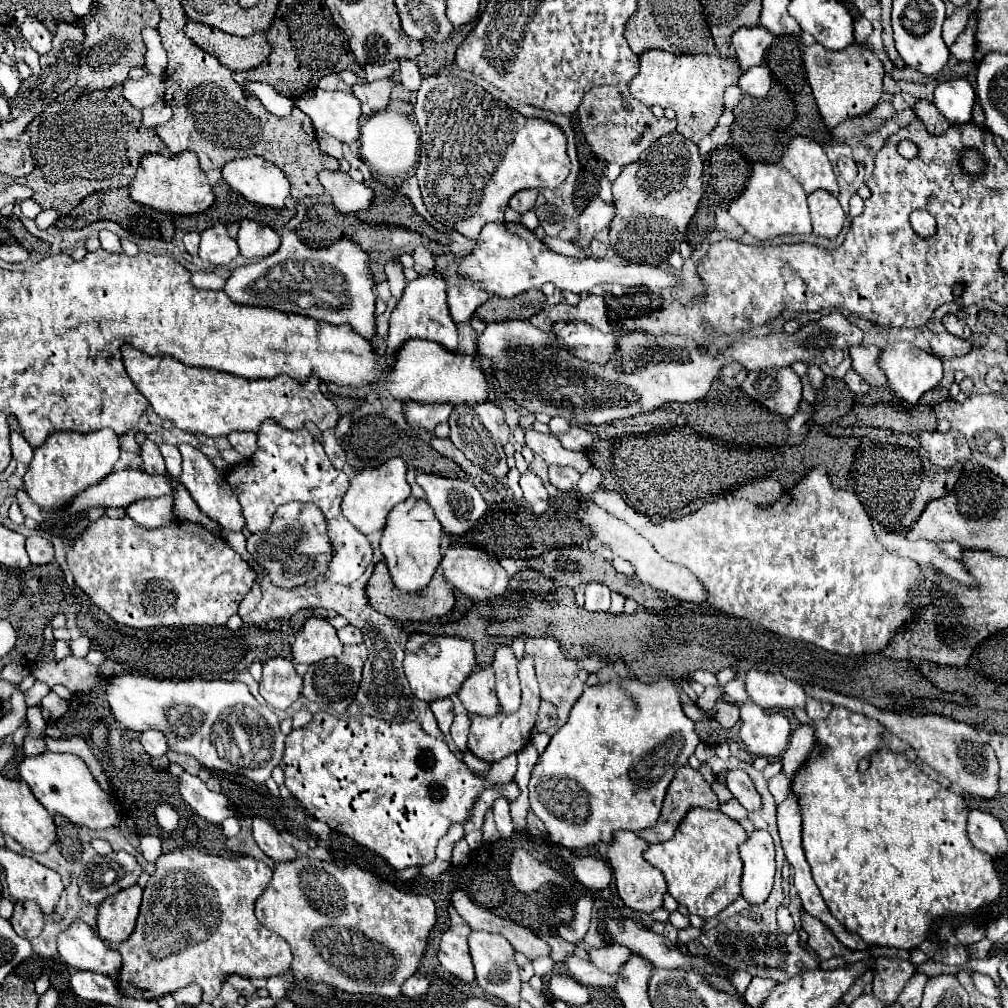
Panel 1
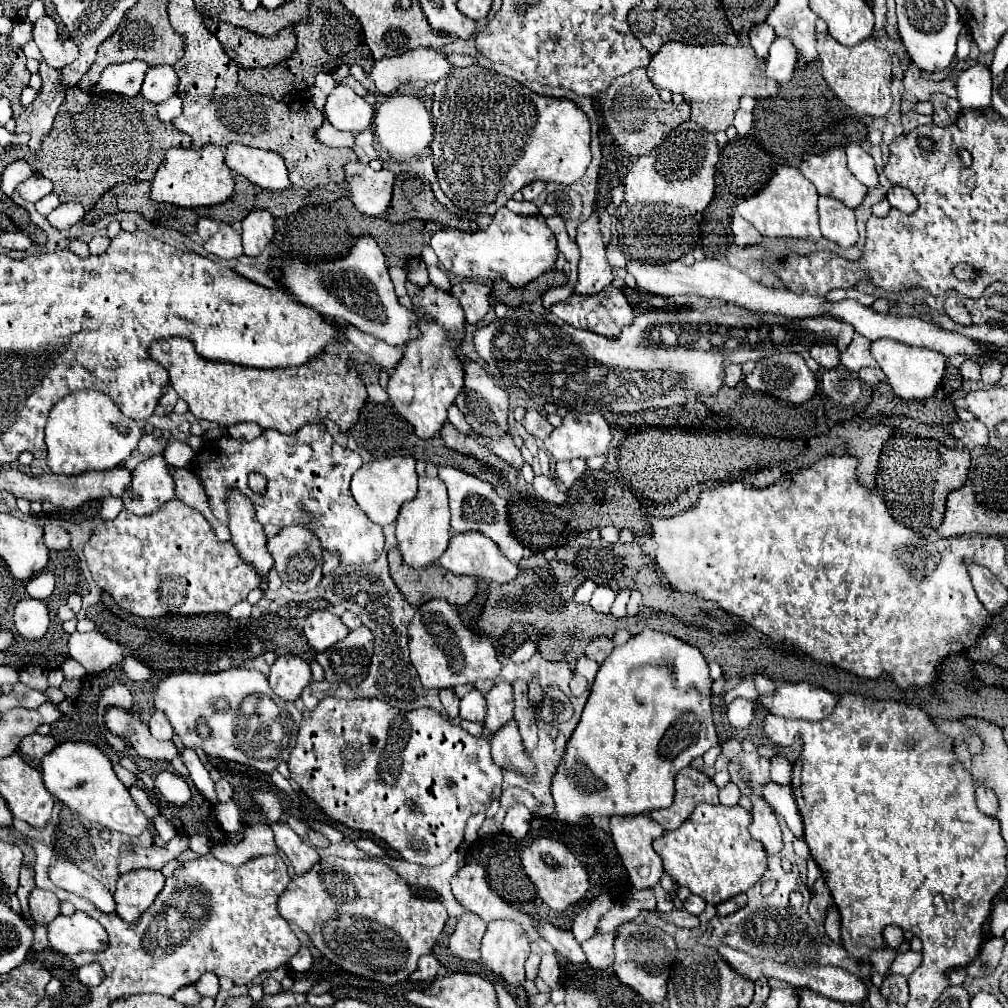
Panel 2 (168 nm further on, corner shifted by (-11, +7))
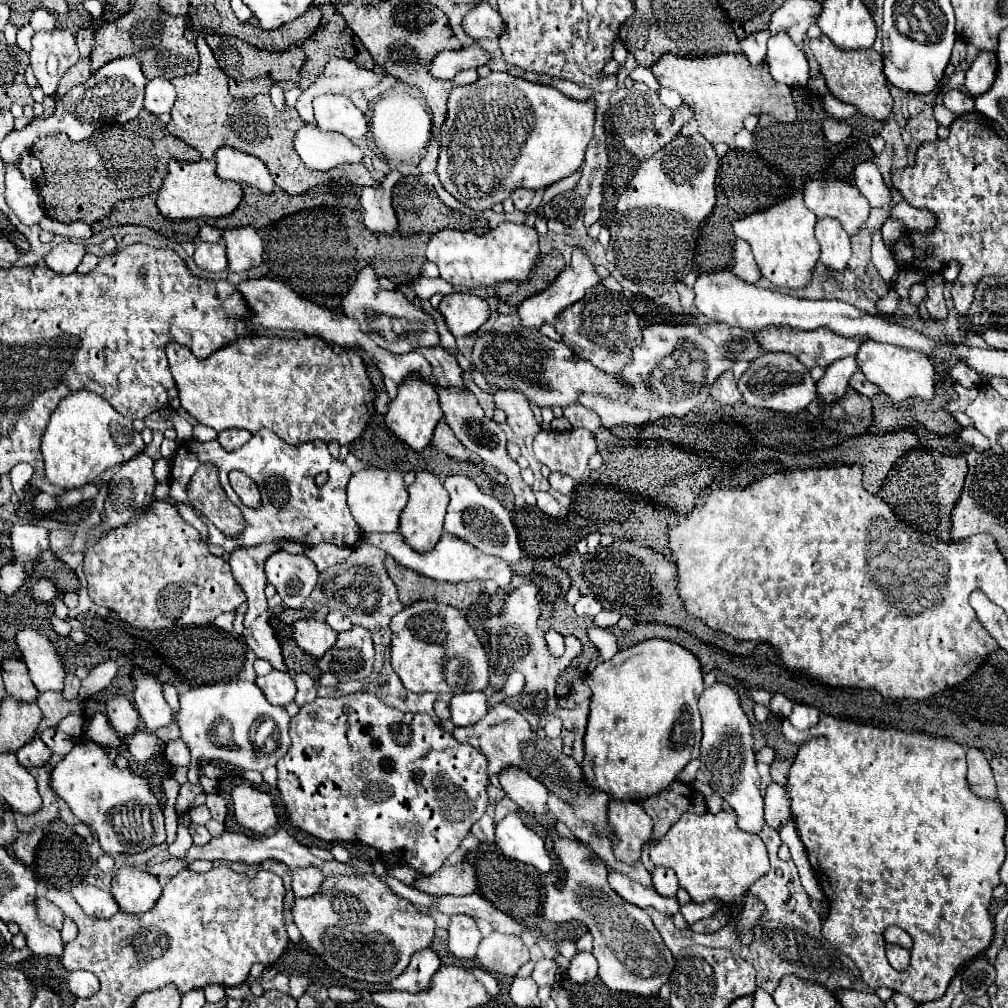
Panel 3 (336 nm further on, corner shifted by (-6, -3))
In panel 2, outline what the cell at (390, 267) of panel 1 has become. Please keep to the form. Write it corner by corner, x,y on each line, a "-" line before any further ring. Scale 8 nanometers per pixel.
408,260
404,270
406,270
410,282
414,282
418,286
428,286
430,284
430,278
428,278
428,272
426,272
426,264
422,260

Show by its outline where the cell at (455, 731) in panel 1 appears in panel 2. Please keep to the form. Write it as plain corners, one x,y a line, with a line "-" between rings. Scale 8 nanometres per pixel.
472,688
462,700
460,700
460,718
482,722
486,716
486,700
480,690

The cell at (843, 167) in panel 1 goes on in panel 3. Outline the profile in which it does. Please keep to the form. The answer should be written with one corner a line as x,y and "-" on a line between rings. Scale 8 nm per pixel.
873,162
857,164
851,172
851,178
853,178
855,186
859,188
859,192
869,200
869,204
873,208
889,204
891,192
889,192
887,184
883,182
883,178
881,178
881,174

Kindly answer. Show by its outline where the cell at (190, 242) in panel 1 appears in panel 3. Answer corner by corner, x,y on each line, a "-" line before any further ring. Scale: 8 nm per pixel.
203,224
203,226
199,228
199,238
201,238
203,242
217,242
221,236
223,236
223,232
217,230
217,228
213,228
213,226
209,226
209,224

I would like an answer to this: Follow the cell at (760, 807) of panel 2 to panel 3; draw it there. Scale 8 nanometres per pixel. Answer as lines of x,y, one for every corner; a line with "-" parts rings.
715,682
699,698
703,718
701,740
701,772
707,776
709,786
737,812
737,826
743,832
759,834
765,826
763,798
759,794
759,772
755,768
755,754
751,748
751,724
739,706
739,696
721,682

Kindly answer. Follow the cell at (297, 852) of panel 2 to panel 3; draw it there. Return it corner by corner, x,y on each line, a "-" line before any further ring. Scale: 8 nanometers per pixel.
307,866
307,868
295,868
291,872
293,878
293,892
295,896
311,896
319,890
321,882
323,882
323,874
319,872
319,868
315,866

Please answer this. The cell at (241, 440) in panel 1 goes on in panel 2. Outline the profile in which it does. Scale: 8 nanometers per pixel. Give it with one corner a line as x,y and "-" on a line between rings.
234,424
228,428
228,434
234,438
234,440
240,440
240,442
250,442
252,438
258,438
258,434
262,432
262,428
258,424

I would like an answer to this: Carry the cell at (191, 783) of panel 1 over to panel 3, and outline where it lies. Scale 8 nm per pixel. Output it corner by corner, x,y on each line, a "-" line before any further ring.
171,740
171,742
167,742
165,758
173,766
189,766
189,748
181,740

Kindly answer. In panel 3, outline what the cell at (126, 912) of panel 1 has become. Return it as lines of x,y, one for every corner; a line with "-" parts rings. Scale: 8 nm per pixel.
121,866
113,876
111,894
121,912
143,914
155,906
161,896
161,884
153,874
133,866

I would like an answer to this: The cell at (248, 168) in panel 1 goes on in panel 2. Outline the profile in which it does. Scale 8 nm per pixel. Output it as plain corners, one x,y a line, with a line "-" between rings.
228,144
226,166
236,174
246,176
252,184
260,188
266,188
266,190
290,188
284,160
276,152
248,148
242,144

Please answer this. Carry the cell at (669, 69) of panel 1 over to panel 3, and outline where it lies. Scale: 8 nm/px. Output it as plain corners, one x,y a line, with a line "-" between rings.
663,54
653,64
651,72
655,74
657,82
663,88
677,90
679,96
683,98
683,102
693,110
693,118
681,130
683,136
703,134
711,144
717,144
717,142
729,144
729,142
733,142
733,136
743,128
743,120
749,114
755,114
755,116
773,114
779,122
795,122
795,118
797,118
797,110
795,110
795,104
791,98
791,88
787,88
785,84
777,84
769,74
767,64
753,68
743,54
715,54
715,56
703,56
703,58
679,58
675,54

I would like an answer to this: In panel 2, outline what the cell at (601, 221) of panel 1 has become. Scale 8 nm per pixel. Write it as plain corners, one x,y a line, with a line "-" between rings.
598,214
578,226
576,244
580,250
578,282
574,284
576,294
594,294
612,282
612,268
606,260
602,232
598,228

